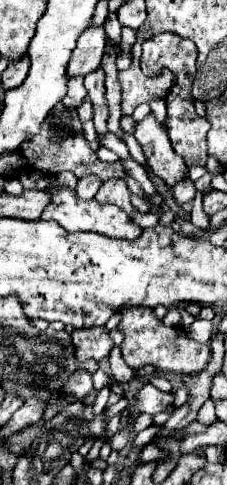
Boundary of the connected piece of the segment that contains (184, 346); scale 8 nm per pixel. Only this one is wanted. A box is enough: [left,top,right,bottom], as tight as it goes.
[117,307,211,373]

